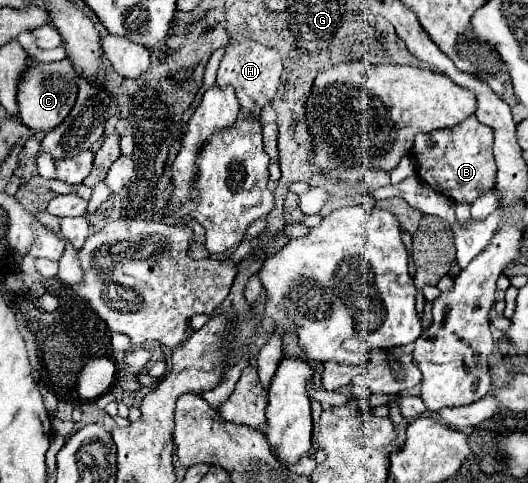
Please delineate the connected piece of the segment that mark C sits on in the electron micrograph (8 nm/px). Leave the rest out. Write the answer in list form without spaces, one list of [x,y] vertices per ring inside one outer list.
[[[68,60],[42,64],[36,62],[30,68],[26,68],[26,74],[22,74],[18,82],[18,116],[20,122],[36,132],[48,132],[56,128],[72,110],[76,100],[76,74]]]

